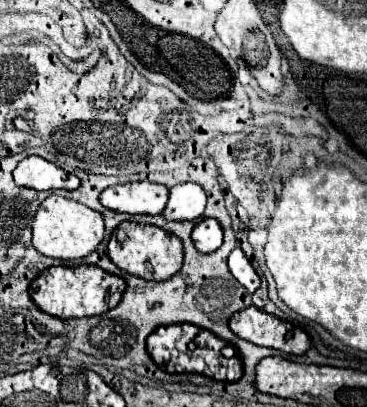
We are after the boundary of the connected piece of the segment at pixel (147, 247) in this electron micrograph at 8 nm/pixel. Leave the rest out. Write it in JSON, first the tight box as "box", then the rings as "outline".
{"box":[107,222,183,280],"outline":[[[121,222],[109,240],[107,248],[109,258],[129,274],[141,276],[145,280],[169,280],[183,264],[183,244],[175,234],[151,226],[151,224],[135,224],[135,222]]]}

